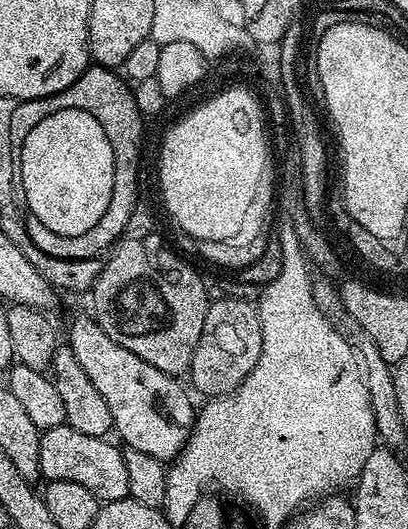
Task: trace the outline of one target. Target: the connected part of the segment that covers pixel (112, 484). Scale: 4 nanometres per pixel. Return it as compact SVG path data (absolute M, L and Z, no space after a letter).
M70 425L44 430L39 447L39 473L46 482L70 481L87 487L98 502L121 501L129 496L127 463L124 452L112 445L112 440L95 435L83 435Z

